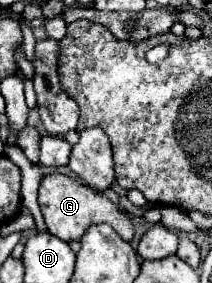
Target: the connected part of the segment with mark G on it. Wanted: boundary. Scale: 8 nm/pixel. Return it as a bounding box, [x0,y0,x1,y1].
[39,175,135,241]

